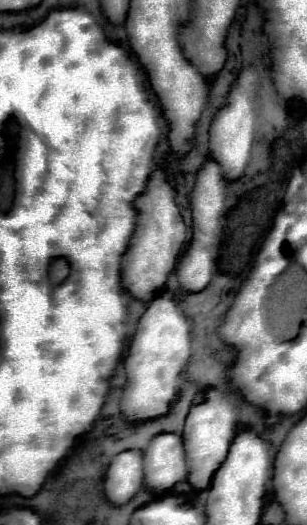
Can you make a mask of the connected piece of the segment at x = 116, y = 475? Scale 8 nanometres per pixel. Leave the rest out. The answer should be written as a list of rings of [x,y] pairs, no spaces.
[[[123,451],[117,455],[105,475],[105,497],[113,505],[125,505],[141,491],[143,481],[143,453]]]

